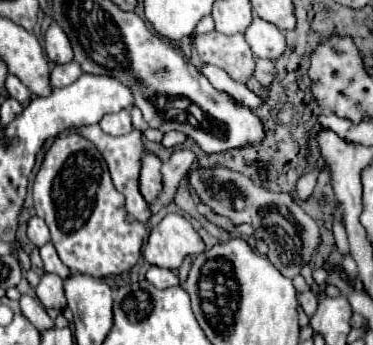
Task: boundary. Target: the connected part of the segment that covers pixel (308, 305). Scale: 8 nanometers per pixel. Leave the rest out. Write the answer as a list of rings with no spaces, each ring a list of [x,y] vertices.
[[[306,291],[306,293],[302,293],[302,295],[300,295],[300,305],[302,305],[304,313],[306,313],[308,317],[312,317],[312,315],[314,315],[314,311],[316,311],[318,299],[316,299],[316,295],[314,295],[312,291]]]

